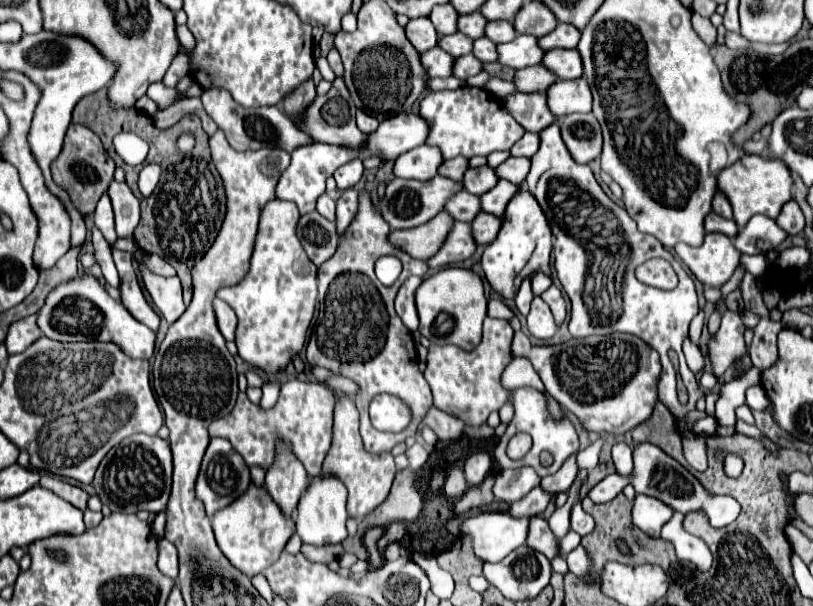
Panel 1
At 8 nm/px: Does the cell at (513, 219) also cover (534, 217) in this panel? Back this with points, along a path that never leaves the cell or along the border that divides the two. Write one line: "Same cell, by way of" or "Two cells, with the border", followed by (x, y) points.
Same cell, by way of (522, 214)

